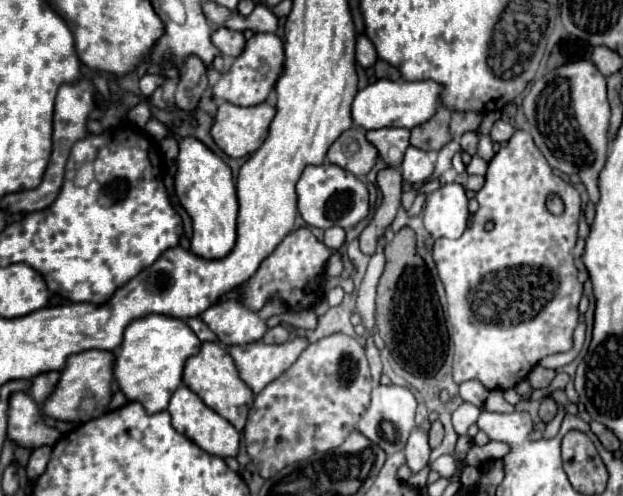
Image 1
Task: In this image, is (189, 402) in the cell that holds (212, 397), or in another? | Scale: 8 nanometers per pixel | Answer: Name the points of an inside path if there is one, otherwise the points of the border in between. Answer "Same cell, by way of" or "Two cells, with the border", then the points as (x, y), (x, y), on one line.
Two cells, with the border (183, 384), (187, 385), (193, 393), (196, 393), (207, 407), (210, 407), (213, 411), (219, 413), (221, 417), (227, 419), (241, 433)

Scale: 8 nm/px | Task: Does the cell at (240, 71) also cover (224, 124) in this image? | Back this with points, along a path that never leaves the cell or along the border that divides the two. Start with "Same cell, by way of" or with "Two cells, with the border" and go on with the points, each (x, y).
Two cells, with the border (218, 103), (229, 102), (233, 103), (233, 105), (253, 106), (259, 105), (259, 103), (263, 103), (263, 101), (269, 100)

